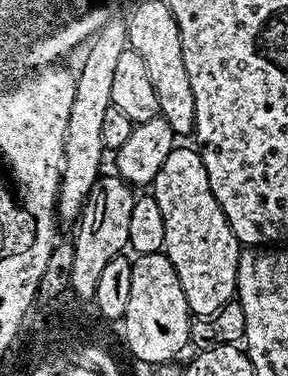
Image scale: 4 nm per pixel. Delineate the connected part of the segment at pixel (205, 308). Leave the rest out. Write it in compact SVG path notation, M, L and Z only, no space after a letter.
M177 145L170 156L166 156L166 164L158 168L150 193L158 200L158 209L166 224L163 253L168 255L170 264L174 264L174 272L178 272L189 311L196 316L218 312L218 308L233 301L237 293L236 277L242 247L218 200L214 200L214 192L210 192L210 180L199 149Z

